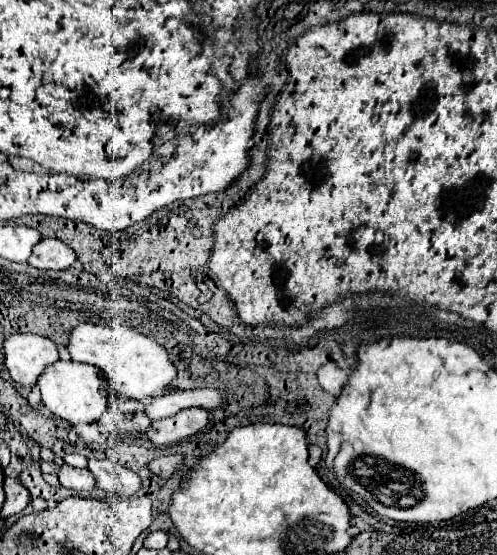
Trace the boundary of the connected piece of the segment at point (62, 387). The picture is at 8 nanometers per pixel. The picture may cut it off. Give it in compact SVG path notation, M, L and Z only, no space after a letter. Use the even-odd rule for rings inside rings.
M57 360L51 366L47 366L39 376L37 386L41 390L41 400L49 408L49 412L61 420L67 420L69 424L97 422L103 416L103 412L109 408L111 400L107 382L99 374L99 370L95 370L95 366L91 364L77 364L71 360L67 362Z

